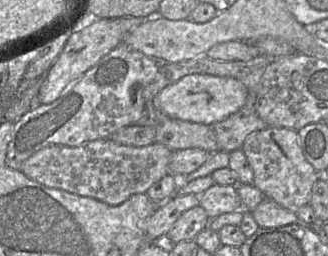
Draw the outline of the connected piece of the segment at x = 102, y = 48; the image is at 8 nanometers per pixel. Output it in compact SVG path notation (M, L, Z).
M98 19L91 25L74 31L48 70L46 80L34 98L34 106L46 105L55 101L65 88L80 79L102 57L122 43L124 43L124 34L119 26L119 19Z

